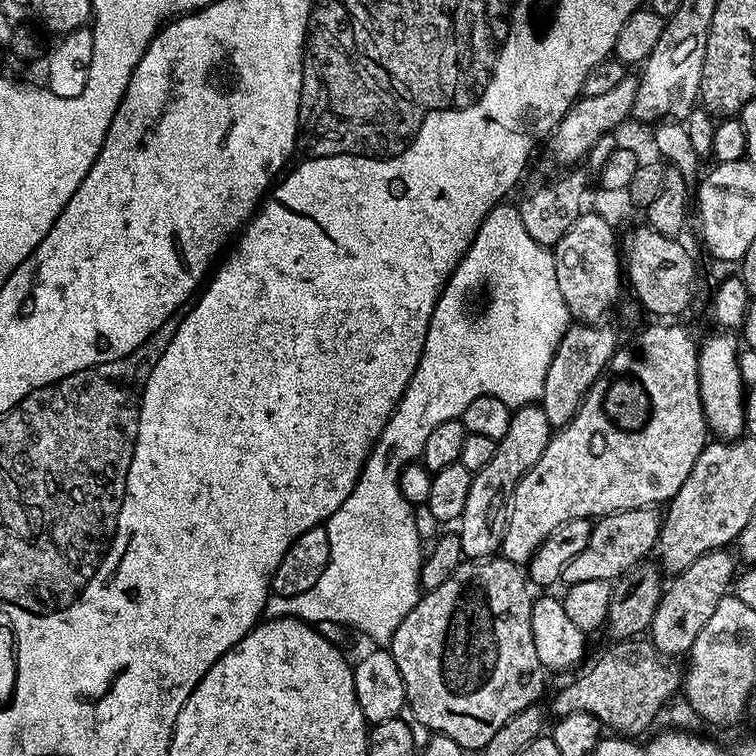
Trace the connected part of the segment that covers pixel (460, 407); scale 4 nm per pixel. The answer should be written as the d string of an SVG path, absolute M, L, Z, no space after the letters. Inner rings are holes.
M501 202L495 208L491 208L488 217L480 223L480 229L477 230L475 238L472 240L471 246L464 252L463 258L456 264L452 276L444 283L444 288L440 291L438 302L434 306L434 314L430 318L430 326L426 330L426 346L422 350L422 358L418 362L418 370L414 370L414 374L410 378L410 382L406 386L404 396L398 402L398 406L393 410L392 417L386 422L386 426L382 430L382 434L376 439L376 445L372 447L372 452L368 455L368 460L364 464L364 469L360 471L358 482L354 486L354 490L346 498L346 502L342 502L342 506L327 521L326 529L329 536L329 562L325 569L322 570L321 576L314 586L306 590L305 593L298 594L296 597L276 596L269 598L264 603L263 615L269 620L277 620L280 616L294 616L298 620L303 620L306 624L313 626L324 626L320 624L349 624L352 628L357 628L364 636L369 636L372 640L377 640L377 645L384 646L389 643L394 634L394 630L398 630L398 626L406 618L406 614L410 614L410 610L414 610L416 603L420 601L422 589L420 586L420 566L422 563L422 548L420 552L420 537L427 542L433 541L440 530L440 523L430 508L426 504L420 504L414 513L408 505L408 500L404 497L404 492L400 489L400 471L407 466L411 460L414 462L420 460L420 451L426 446L426 438L430 438L430 433L438 426L442 426L444 420L455 420L464 413L464 408L470 402L474 402L474 398L482 398L483 396L493 396L494 398L502 398L502 402L506 402L506 406L513 410L523 408L526 404L536 404L540 399L544 383L546 382L546 370L550 366L550 362L554 358L556 348L560 345L560 340L566 334L566 330L570 326L570 317L568 307L562 298L562 290L558 290L558 270L556 269L555 255L549 249L542 247L538 242L534 242L534 238L530 238L530 234L526 234L526 230L522 228L522 218L520 217L519 207L515 203ZM476 292L480 296L484 296L484 301L476 308Z

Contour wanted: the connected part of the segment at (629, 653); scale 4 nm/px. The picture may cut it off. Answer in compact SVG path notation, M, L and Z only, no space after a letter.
M629 638L613 643L613 648L608 648L573 684L568 684L560 692L556 700L557 717L565 716L571 712L589 712L598 718L605 729L613 728L613 733L624 738L640 738L648 727L654 724L657 714L681 691L682 672L676 669L675 663L669 662L656 651L647 639Z

